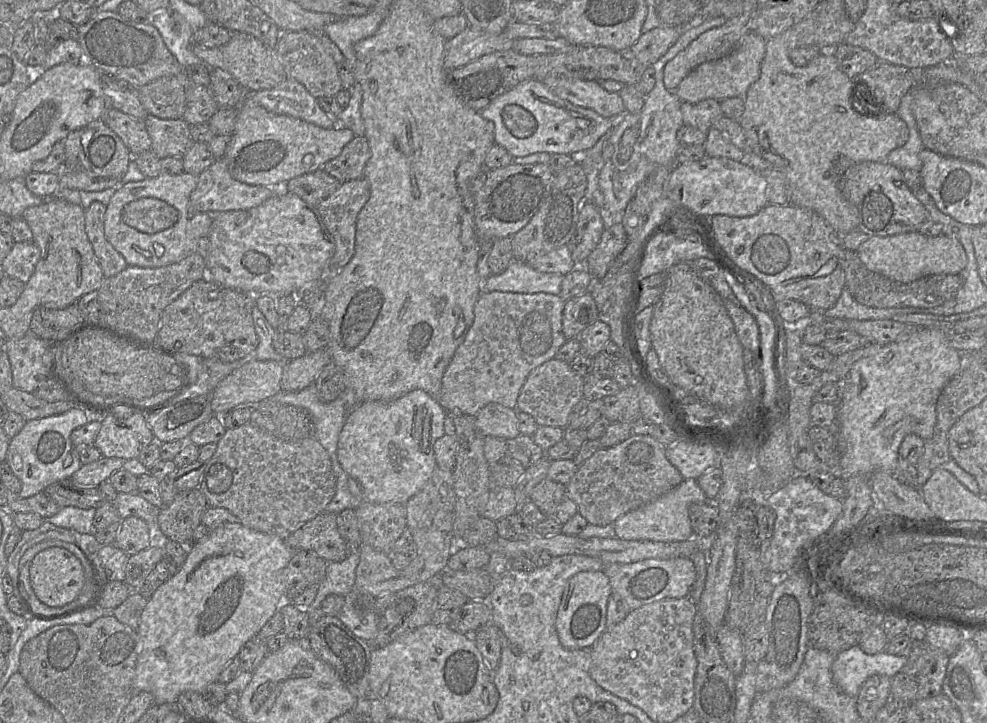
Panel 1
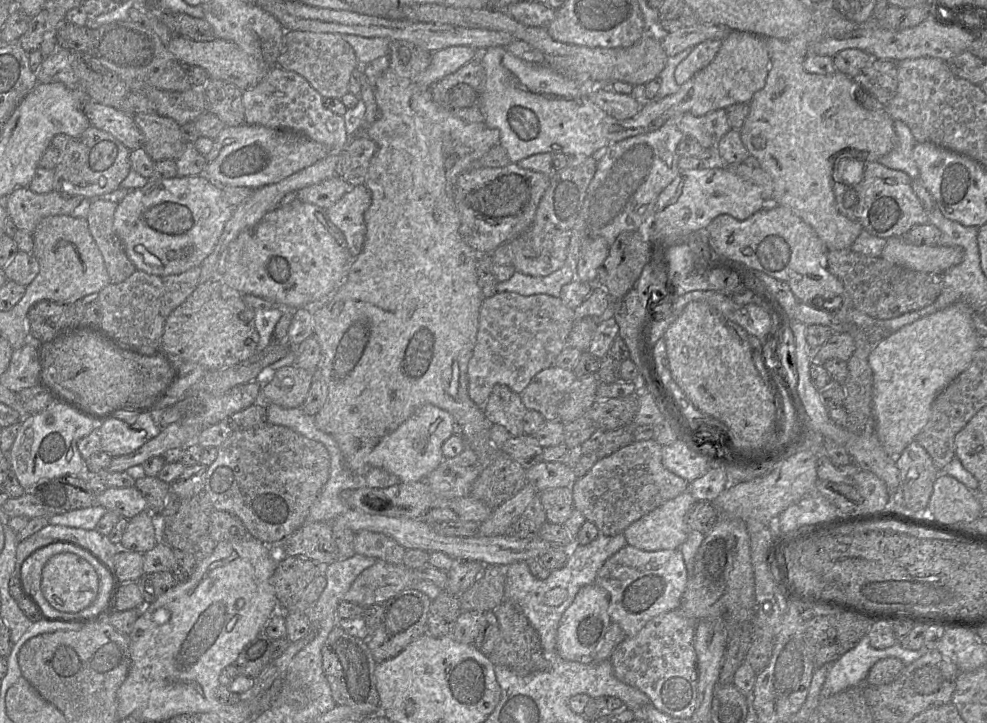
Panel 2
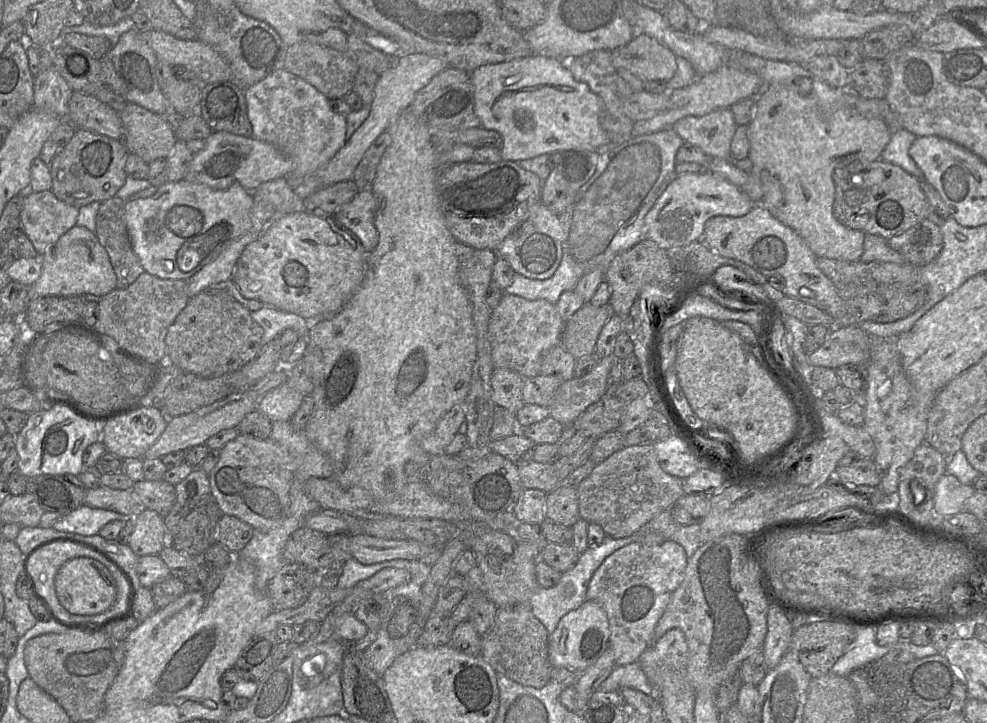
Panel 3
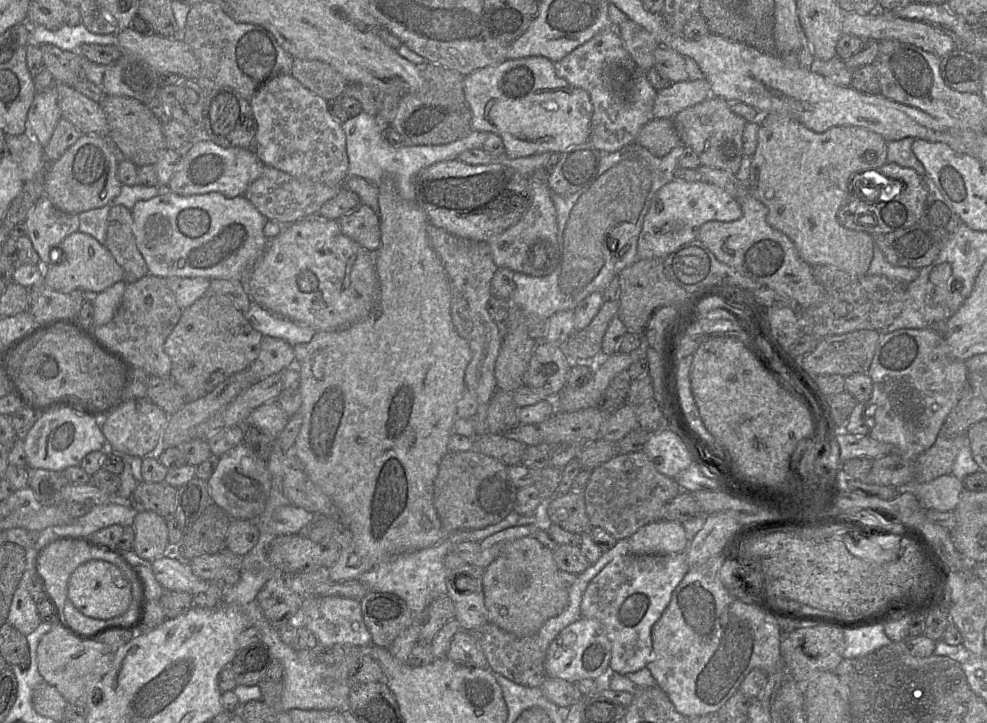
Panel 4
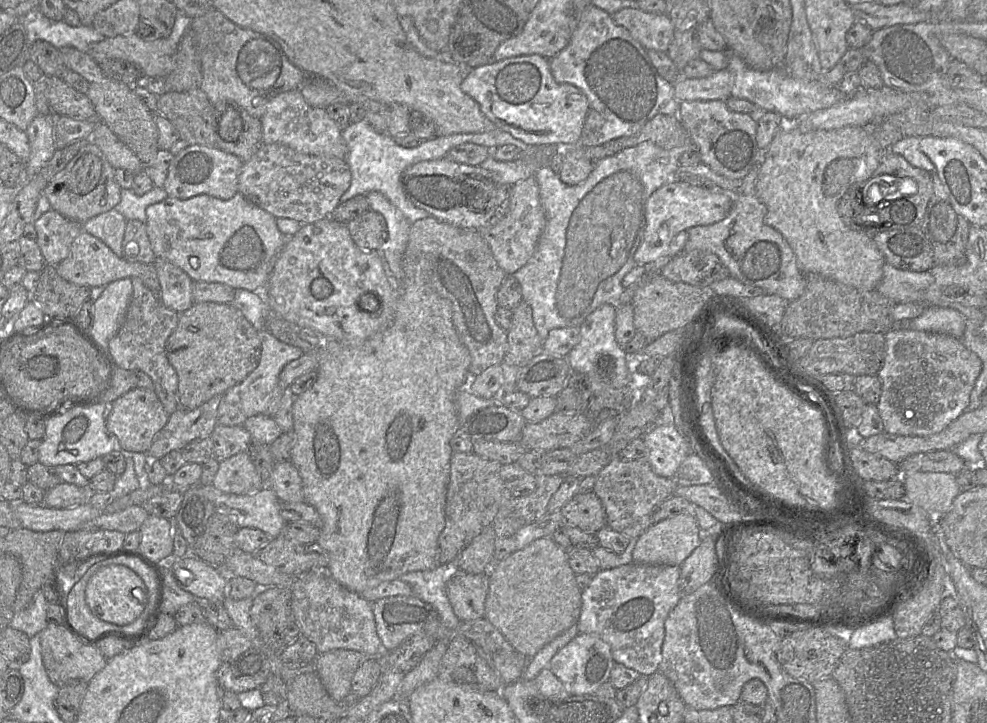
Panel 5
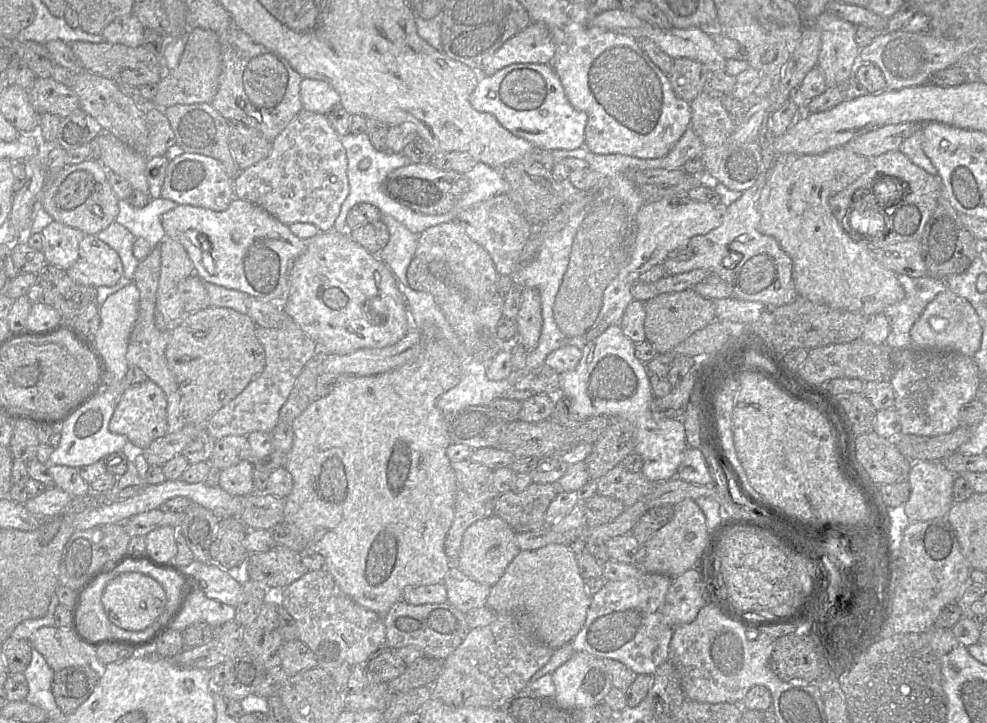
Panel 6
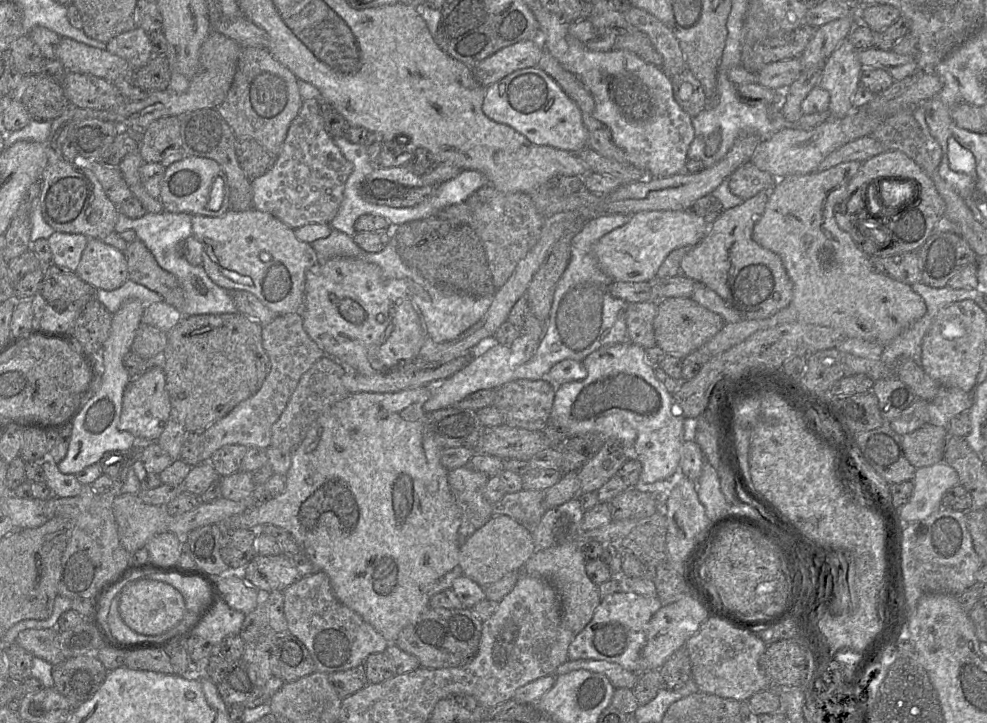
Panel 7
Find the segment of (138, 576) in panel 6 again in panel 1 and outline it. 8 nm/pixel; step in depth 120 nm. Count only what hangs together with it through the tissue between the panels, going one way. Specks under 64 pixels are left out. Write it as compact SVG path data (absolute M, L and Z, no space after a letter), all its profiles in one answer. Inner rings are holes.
M61 547L39 552L30 564L29 574L36 597L49 607L72 602L85 585L80 560Z

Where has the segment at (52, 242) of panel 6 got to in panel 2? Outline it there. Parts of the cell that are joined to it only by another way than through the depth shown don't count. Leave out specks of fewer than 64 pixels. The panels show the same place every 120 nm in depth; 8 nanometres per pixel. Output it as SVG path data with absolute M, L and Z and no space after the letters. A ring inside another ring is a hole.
M28 187L16 189L3 204L19 230L33 233L38 223L49 216L71 215L84 197L64 197L55 191L38 194Z

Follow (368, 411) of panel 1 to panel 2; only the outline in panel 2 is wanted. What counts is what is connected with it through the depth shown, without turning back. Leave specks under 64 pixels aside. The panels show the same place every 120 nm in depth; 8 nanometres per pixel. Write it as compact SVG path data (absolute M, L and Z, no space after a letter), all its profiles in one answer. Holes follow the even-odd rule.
M425 404L376 444L368 456L368 464L395 475L402 483L422 481L444 459L441 448L453 434L453 423L454 418L449 412L432 404Z

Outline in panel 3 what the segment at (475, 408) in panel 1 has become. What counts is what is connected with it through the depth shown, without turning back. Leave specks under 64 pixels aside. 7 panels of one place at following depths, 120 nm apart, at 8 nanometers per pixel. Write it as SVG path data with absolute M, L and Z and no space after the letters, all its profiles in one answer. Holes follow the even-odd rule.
M504 293L498 306L491 311L488 324L494 368L514 370L525 379L539 375L543 356L549 349L561 344L565 323L556 305L547 300L527 300L517 295Z

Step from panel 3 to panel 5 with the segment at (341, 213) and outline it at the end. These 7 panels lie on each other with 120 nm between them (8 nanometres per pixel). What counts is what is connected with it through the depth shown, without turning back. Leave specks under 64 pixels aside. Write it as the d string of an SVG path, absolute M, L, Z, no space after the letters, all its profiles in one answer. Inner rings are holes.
M369 209L346 223L353 241L366 251L377 251L388 239L388 228L384 217Z

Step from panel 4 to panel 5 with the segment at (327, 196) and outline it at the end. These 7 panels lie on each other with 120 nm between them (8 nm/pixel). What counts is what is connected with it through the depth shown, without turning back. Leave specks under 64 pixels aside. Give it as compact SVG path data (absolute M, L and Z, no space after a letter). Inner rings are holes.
M280 143L262 144L245 162L238 175L238 192L276 218L289 218L301 224L330 217L340 204L340 197L348 189L351 172L346 160L298 152Z

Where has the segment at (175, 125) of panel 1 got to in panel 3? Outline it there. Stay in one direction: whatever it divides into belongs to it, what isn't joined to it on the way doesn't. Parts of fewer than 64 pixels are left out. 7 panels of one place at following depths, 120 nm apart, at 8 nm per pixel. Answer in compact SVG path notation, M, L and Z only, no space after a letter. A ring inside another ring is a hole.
M126 103L119 112L123 124L122 142L129 153L135 154L147 164L155 160L166 160L178 141L169 123L162 117L148 109L134 103Z

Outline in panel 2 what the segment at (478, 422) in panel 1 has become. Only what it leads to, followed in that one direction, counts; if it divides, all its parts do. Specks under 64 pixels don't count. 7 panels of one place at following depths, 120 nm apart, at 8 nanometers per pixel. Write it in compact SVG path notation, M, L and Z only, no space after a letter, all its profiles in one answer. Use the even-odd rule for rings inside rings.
M495 385L482 409L490 424L503 426L511 436L524 434L522 420L528 409L524 406L520 394L509 387Z

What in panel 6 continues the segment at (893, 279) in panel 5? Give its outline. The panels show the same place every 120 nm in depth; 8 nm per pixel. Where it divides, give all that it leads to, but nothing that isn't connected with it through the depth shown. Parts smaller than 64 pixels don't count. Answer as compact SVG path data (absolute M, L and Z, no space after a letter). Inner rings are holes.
M896 274L905 291L900 302L888 306L882 312L890 325L890 333L885 344L889 349L912 349L910 330L920 318L926 306L935 297L947 290L942 279L931 276L912 278Z

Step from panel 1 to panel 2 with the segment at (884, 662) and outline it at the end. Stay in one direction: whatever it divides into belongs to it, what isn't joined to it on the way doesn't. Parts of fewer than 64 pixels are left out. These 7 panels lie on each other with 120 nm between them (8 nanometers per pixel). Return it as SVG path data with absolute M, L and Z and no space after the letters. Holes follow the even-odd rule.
M866 634L858 644L840 656L828 667L821 697L829 697L851 687L861 687L872 666L879 660L895 657L909 665L929 651L922 646L913 651L903 648L899 642L886 649L875 649Z

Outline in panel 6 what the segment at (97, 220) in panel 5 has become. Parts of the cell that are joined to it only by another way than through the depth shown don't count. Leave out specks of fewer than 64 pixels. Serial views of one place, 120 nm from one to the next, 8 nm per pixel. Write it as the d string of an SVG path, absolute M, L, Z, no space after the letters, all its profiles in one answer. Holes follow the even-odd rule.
M115 220L96 236L117 252L123 265L123 277L132 281L139 263L133 255L133 243L136 239L133 234Z

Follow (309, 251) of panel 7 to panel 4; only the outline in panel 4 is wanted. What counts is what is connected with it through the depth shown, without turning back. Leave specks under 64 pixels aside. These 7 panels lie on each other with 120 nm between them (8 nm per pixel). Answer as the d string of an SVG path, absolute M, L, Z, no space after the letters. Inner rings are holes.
M168 191L149 200L138 201L131 209L134 236L150 274L162 277L205 277L245 279L268 245L264 226L268 219L244 196L227 198L219 192L179 195Z

